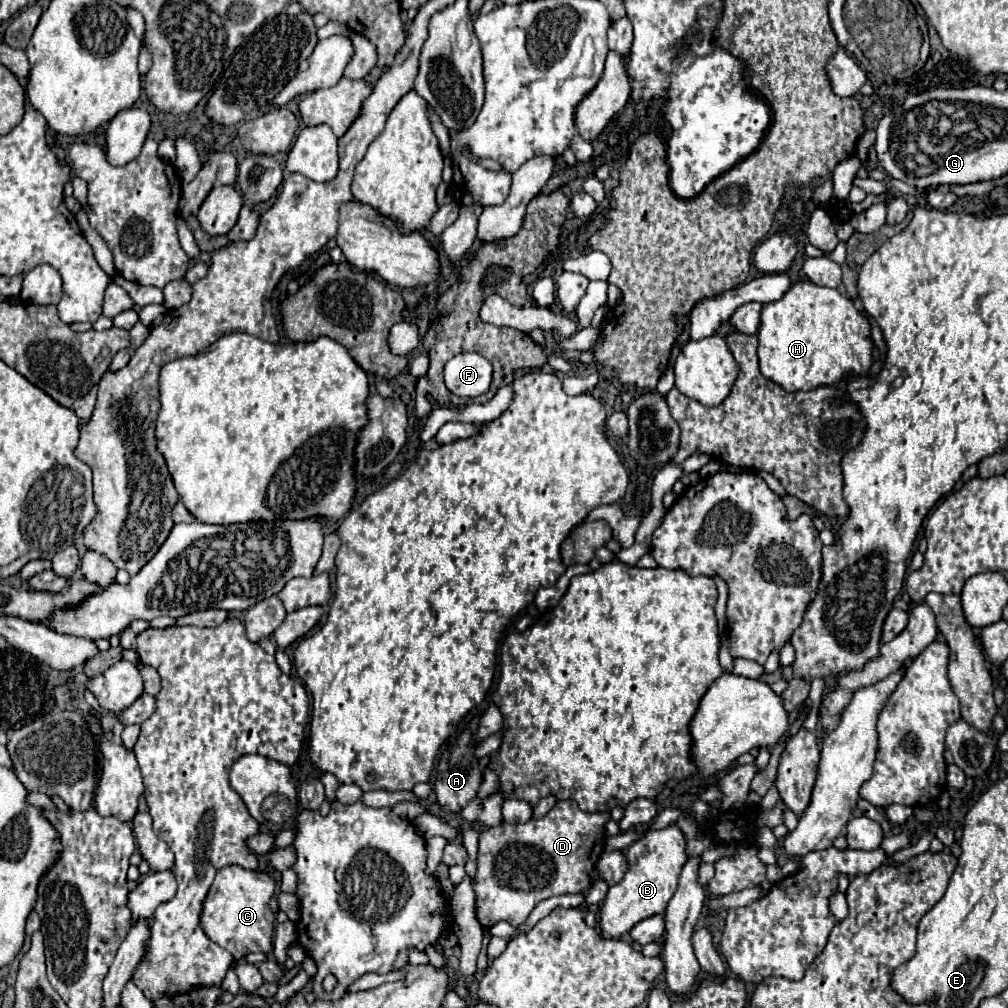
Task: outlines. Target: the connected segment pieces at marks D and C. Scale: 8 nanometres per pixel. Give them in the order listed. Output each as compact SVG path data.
M560 800L556 806L542 818L532 818L524 824L500 824L480 834L478 850L478 870L476 870L476 918L482 928L492 928L496 922L510 922L512 926L522 924L538 902L550 896L588 892L590 876L596 868L596 862L604 850L606 840L606 822L610 820L608 812L582 812L574 800Z
M226 866L218 870L200 918L206 936L218 946L226 948L234 958L242 958L250 952L268 954L272 950L276 920L276 914L268 906L270 898L274 896L274 888L276 884L266 872L252 872L240 866Z

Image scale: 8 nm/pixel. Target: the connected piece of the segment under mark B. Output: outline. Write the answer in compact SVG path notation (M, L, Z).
M670 824L660 830L646 830L640 840L628 846L628 872L622 882L608 890L608 896L600 908L600 928L604 938L620 938L630 932L630 928L654 914L664 914L666 906L676 892L680 868L688 860L686 854L686 836Z

